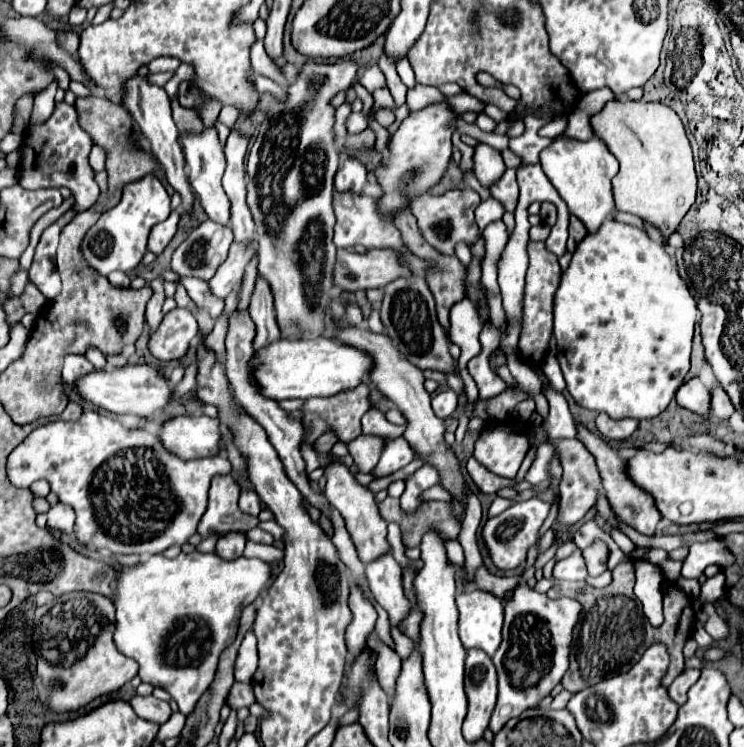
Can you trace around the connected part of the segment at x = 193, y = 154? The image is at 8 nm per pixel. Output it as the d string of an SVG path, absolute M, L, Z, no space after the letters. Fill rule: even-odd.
M204 129L200 135L190 135L190 137L182 139L182 147L184 147L186 165L190 171L190 185L194 187L208 219L228 227L230 225L230 201L222 189L222 173L226 167L226 159L224 159L224 149L218 141L216 129Z

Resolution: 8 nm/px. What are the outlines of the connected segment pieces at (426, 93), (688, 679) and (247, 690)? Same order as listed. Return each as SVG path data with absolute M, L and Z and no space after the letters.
M414 85L412 89L408 89L408 99L406 105L410 111L418 111L428 107L430 103L434 103L438 99L440 91L436 87L426 87L426 85Z
M684 669L668 687L668 693L670 697L678 703L678 705L684 705L686 703L686 693L688 689L698 681L700 677L700 671L698 669Z
M234 683L228 695L228 703L232 709L240 709L240 707L250 707L254 703L254 693L252 693L252 685L250 683Z

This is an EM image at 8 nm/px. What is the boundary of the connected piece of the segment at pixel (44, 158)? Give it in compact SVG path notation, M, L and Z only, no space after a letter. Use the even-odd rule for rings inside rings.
M56 103L56 109L52 113L52 117L32 129L30 135L24 137L22 143L22 155L24 149L32 149L32 153L26 157L22 157L20 163L20 185L24 189L42 189L42 187L68 187L72 189L72 195L76 197L76 205L74 209L80 213L88 207L92 207L100 195L100 189L94 181L94 171L88 165L88 155L92 149L92 139L86 131L82 131L82 127L78 125L76 119L76 109L68 103Z

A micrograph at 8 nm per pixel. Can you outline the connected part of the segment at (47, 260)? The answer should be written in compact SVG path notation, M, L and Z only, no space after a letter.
M74 209L66 211L58 221L54 221L48 229L44 229L36 253L34 253L34 261L30 267L30 281L44 293L46 299L54 299L58 297L58 293L62 291L62 283L56 271L56 249L58 249L58 237L64 225L68 225L72 219L76 217Z

